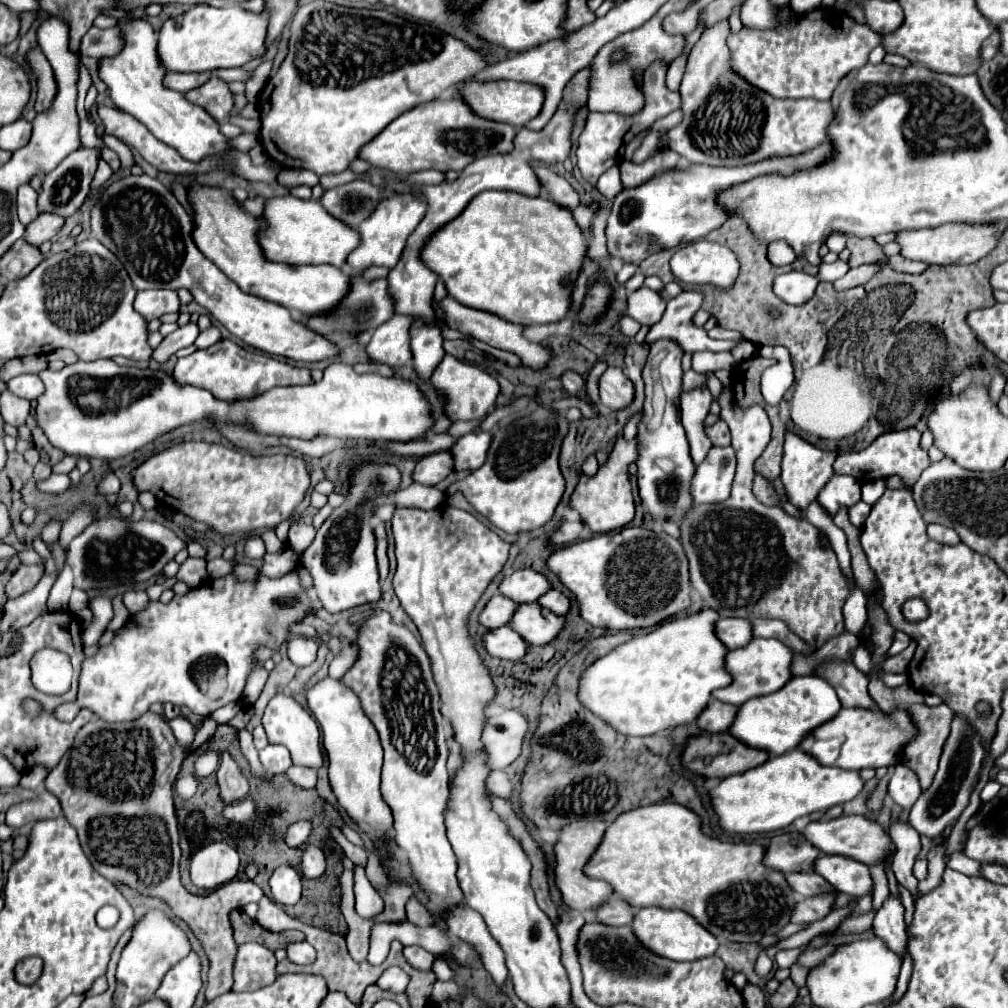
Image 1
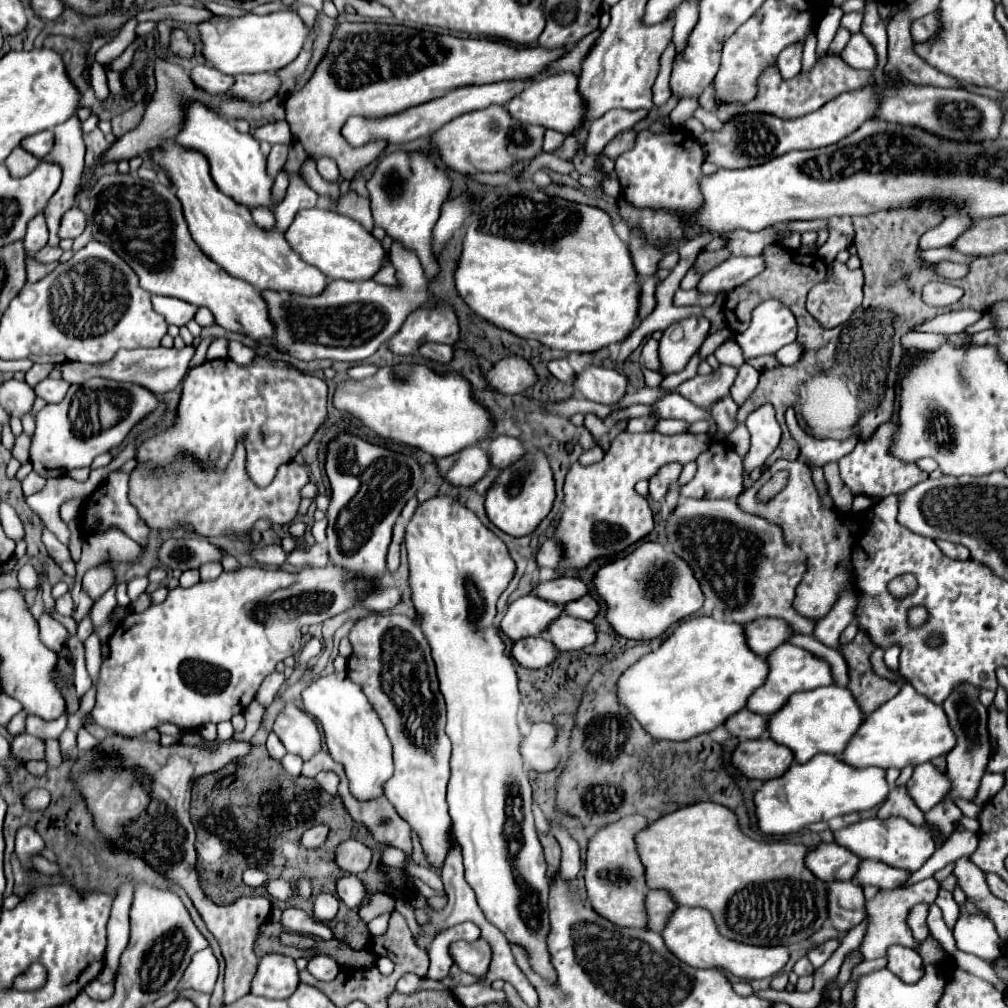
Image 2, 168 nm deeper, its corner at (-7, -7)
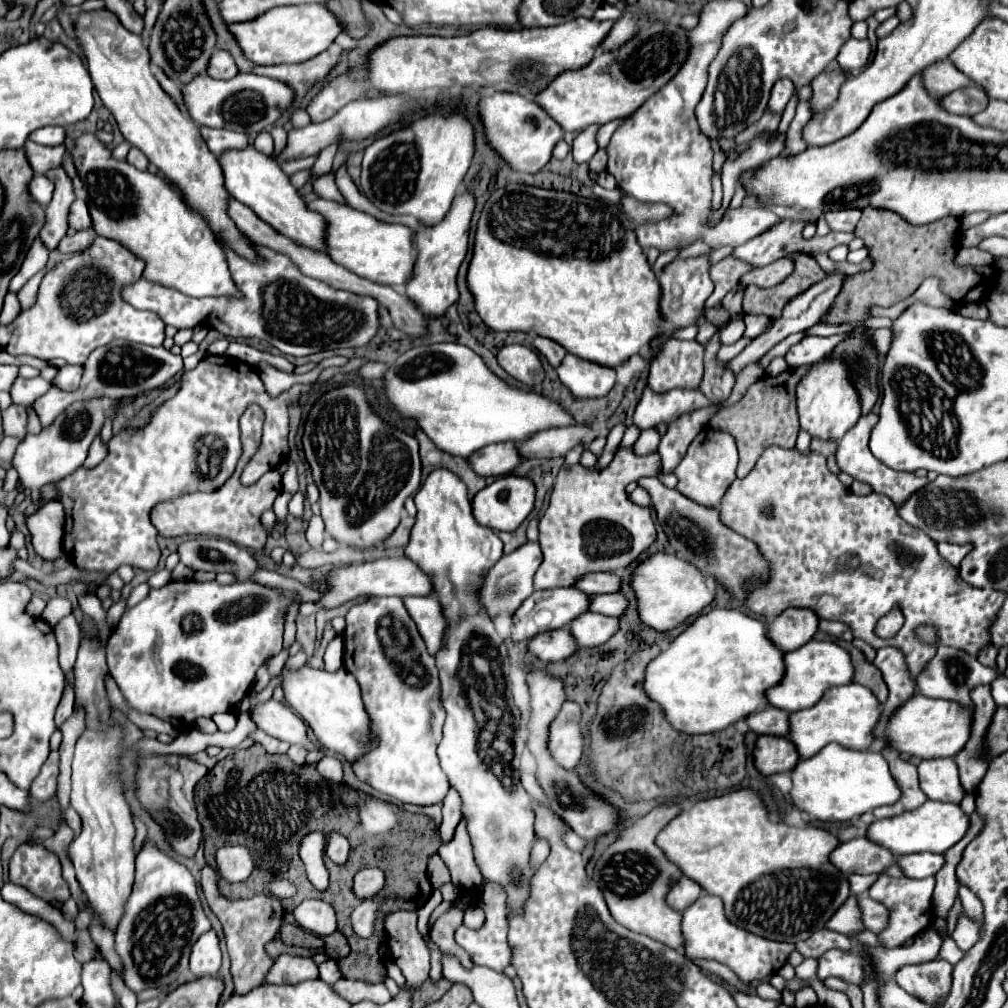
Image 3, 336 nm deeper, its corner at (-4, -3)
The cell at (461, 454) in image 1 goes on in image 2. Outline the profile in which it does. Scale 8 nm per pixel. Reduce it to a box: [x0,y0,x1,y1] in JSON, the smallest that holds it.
[489,435,525,469]

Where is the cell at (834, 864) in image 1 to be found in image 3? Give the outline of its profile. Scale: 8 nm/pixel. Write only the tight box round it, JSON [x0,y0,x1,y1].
[896,853,944,879]

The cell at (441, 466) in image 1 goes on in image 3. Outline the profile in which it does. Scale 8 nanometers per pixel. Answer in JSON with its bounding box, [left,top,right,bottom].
[466,443,520,477]

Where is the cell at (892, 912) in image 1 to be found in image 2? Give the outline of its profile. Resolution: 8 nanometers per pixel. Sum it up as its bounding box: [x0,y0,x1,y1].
[887,947,925,983]

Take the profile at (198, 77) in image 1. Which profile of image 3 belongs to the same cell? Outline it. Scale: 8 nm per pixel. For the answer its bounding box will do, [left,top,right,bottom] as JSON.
[206,51,238,79]

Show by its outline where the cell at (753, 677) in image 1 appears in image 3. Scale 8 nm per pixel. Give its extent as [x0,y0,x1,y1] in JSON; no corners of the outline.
[766,641,852,711]

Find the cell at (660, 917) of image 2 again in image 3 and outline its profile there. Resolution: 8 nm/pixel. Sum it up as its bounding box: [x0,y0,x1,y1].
[666,877,702,911]

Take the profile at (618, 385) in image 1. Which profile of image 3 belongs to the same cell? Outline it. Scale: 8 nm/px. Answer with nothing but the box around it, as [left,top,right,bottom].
[556,353,616,399]

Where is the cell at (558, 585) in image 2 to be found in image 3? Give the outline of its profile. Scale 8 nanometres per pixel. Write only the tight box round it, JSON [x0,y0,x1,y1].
[576,573,620,595]

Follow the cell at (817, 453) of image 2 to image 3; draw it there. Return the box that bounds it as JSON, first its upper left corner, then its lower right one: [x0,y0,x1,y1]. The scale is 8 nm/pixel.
[796,359,860,441]

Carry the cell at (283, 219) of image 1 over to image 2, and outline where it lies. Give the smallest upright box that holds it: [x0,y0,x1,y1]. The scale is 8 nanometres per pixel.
[287,207,389,279]

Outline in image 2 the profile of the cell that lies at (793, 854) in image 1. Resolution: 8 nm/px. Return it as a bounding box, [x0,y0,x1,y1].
[805,843,861,881]

